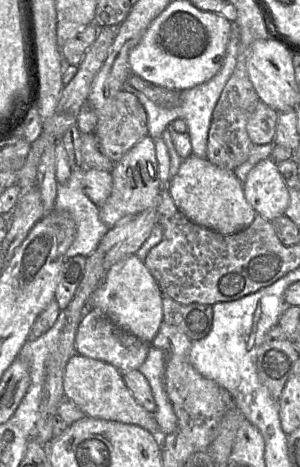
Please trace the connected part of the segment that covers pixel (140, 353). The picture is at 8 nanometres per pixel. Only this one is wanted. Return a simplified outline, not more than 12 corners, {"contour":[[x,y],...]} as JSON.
{"contour":[[99,309],[84,313],[78,355],[121,373],[138,370],[150,344]]}

